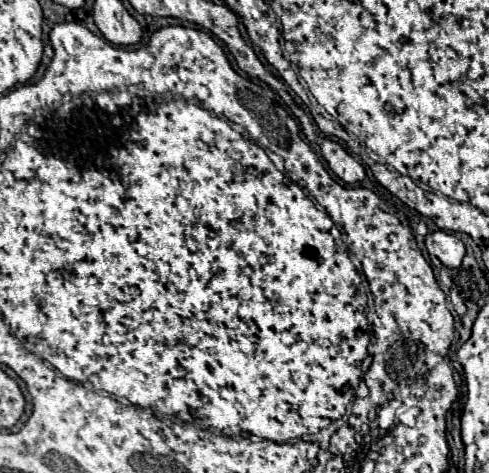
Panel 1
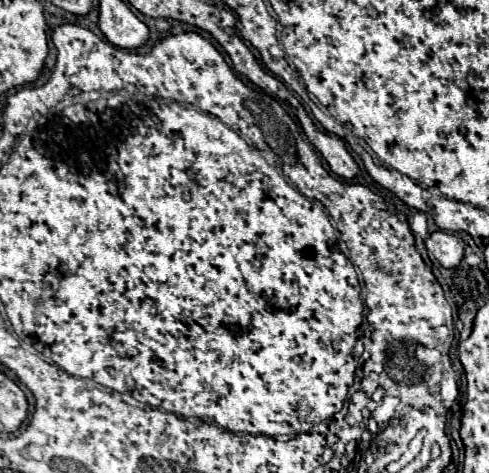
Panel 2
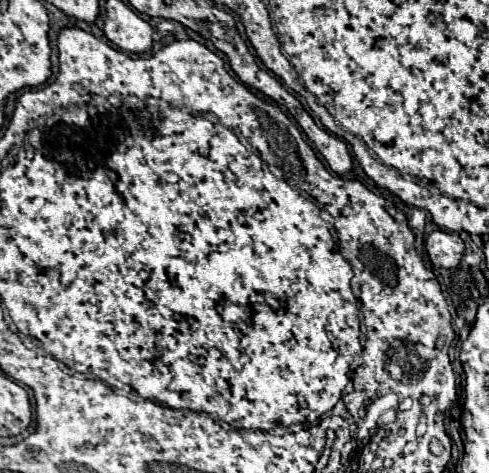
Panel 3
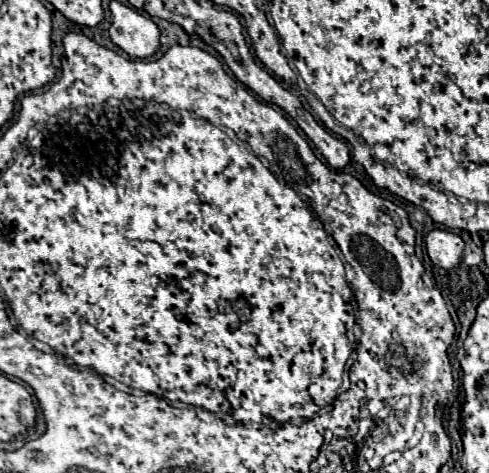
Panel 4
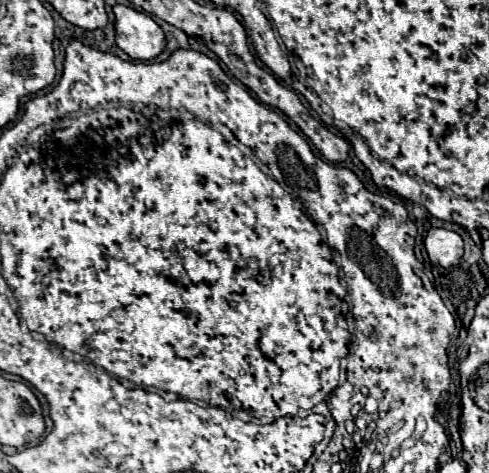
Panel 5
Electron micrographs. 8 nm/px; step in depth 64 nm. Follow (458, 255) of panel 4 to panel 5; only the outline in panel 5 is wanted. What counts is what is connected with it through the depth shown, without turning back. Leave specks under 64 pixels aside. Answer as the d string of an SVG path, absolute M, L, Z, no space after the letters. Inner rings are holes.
M432 228L426 234L426 252L432 264L442 268L456 266L462 258L462 238L446 228Z

